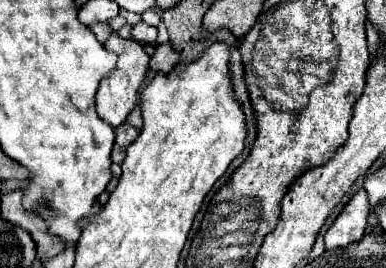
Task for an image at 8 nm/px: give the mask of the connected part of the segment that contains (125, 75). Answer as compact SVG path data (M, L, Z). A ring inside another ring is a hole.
M113 32L107 40L107 50L115 52L119 56L117 60L117 66L115 70L101 80L99 84L99 90L97 90L97 114L109 122L113 128L121 126L125 122L125 118L129 116L129 112L135 108L137 104L137 92L139 92L139 86L147 74L147 68L149 68L149 56L147 52L143 50L143 44L135 42L135 40L123 40L117 32Z

